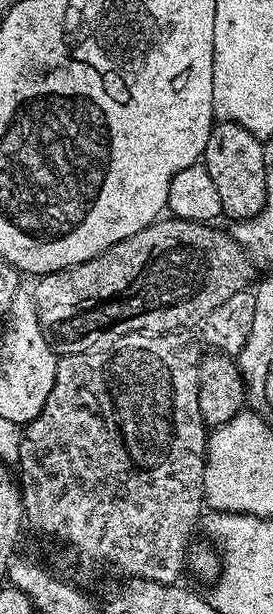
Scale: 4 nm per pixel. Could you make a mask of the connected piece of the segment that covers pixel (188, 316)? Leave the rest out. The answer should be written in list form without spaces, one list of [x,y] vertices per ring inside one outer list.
[[[162,216],[159,217],[157,222],[144,227],[143,230],[136,232],[132,236],[128,236],[128,240],[120,240],[112,249],[105,250],[105,252],[98,254],[92,260],[69,266],[66,270],[57,270],[51,274],[41,275],[37,279],[38,287],[32,290],[32,297],[36,304],[38,319],[49,337],[50,345],[54,347],[59,355],[86,354],[90,350],[92,352],[100,352],[101,350],[112,348],[122,338],[127,338],[133,334],[173,334],[180,330],[197,327],[205,322],[206,317],[214,309],[220,308],[220,304],[224,304],[224,300],[230,299],[231,296],[236,296],[236,292],[247,289],[255,281],[254,269],[256,269],[256,266],[250,255],[242,249],[242,245],[231,234],[225,229],[217,230],[218,228],[214,224],[189,222],[183,218]]]

